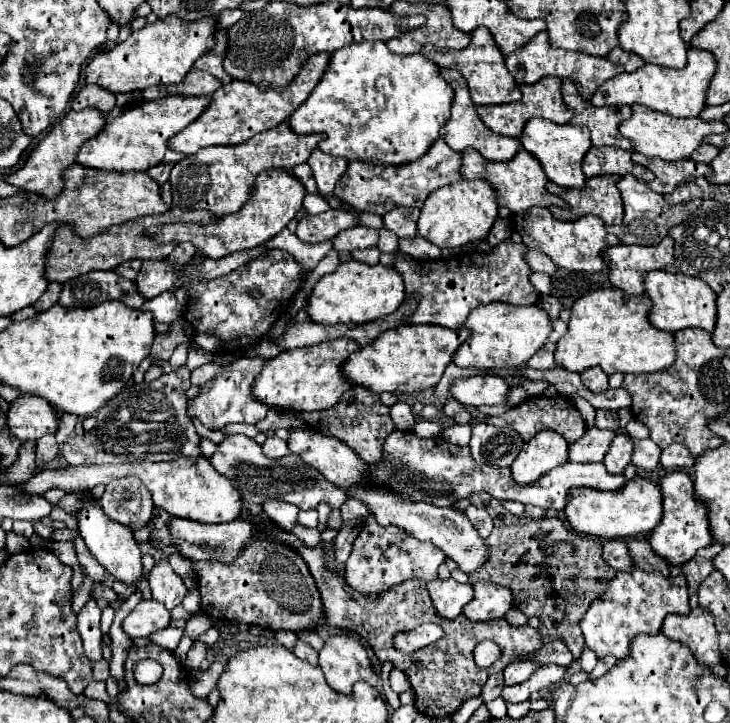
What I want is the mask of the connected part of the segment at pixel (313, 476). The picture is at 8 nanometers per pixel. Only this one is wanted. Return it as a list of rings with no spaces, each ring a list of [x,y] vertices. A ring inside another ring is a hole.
[[[240,434],[228,436],[222,444],[218,444],[218,452],[210,458],[210,462],[220,474],[224,474],[238,488],[242,500],[246,502],[264,504],[270,500],[280,500],[280,502],[296,504],[300,510],[312,510],[320,502],[328,502],[332,508],[340,508],[348,498],[340,488],[330,484],[310,464],[304,464],[302,458],[298,458],[296,454],[270,460],[262,454],[262,448],[258,442]]]

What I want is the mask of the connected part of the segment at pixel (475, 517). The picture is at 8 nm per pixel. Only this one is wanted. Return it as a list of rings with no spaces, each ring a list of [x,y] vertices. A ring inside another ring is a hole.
[[[468,506],[464,510],[464,514],[472,522],[472,526],[478,530],[478,534],[482,538],[488,538],[488,534],[492,532],[492,518],[486,514],[486,510],[480,510],[476,506]]]

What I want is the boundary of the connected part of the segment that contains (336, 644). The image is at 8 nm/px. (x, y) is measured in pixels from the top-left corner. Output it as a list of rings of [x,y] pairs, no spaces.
[[[332,636],[324,642],[320,650],[320,668],[330,688],[342,694],[352,694],[352,686],[360,680],[370,686],[378,684],[366,648],[348,636]]]

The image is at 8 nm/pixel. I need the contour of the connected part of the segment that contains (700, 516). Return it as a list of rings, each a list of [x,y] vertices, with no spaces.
[[[670,472],[658,480],[662,492],[664,514],[660,524],[648,534],[648,542],[656,554],[660,554],[670,566],[682,566],[694,558],[696,550],[710,546],[712,536],[708,530],[708,510],[694,500],[694,486],[686,472]]]

